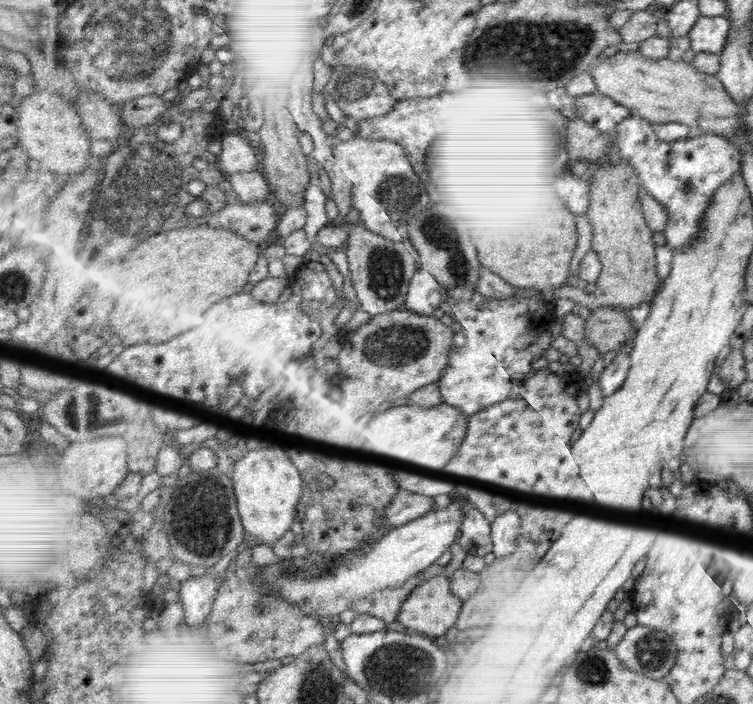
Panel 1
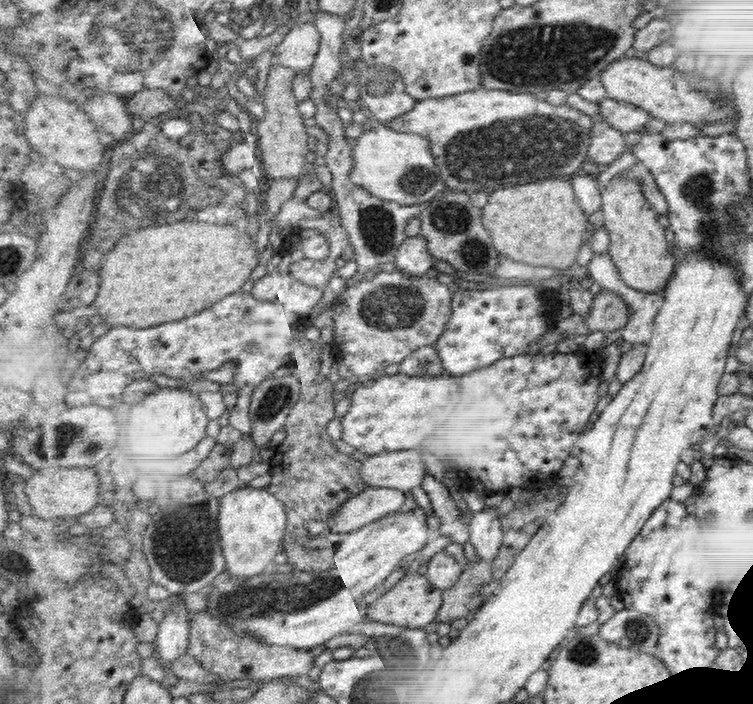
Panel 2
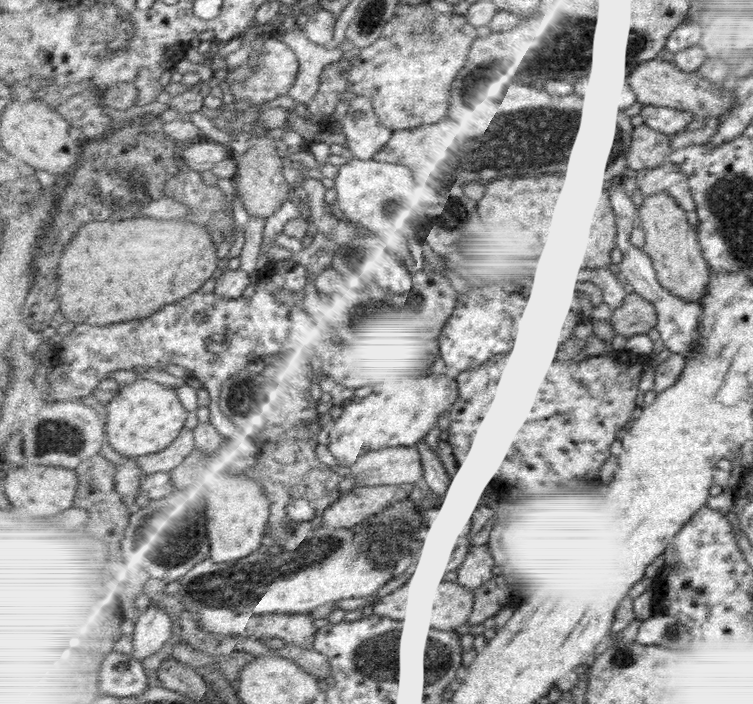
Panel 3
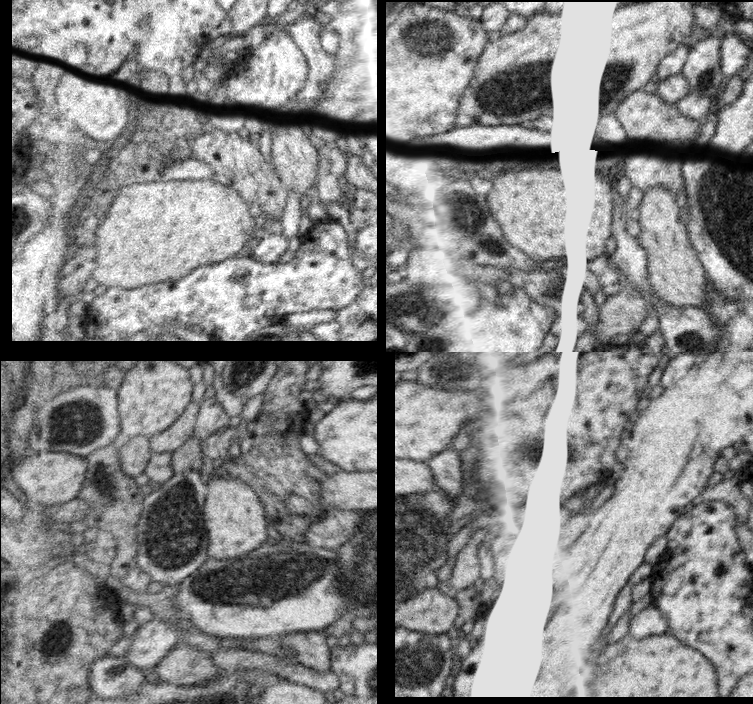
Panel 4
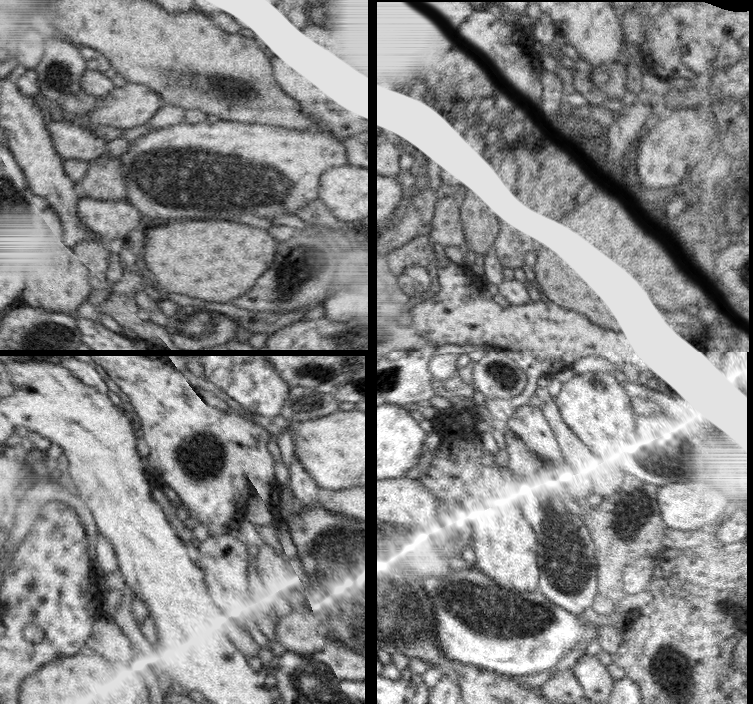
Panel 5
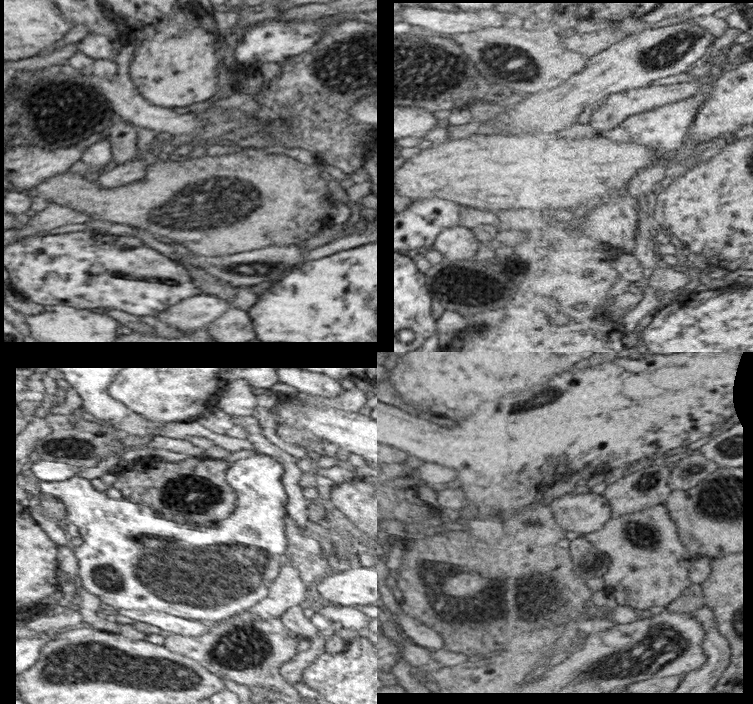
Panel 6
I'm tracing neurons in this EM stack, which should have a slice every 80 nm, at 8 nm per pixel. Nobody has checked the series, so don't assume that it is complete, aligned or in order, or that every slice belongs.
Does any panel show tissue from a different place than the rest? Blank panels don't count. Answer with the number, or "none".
6

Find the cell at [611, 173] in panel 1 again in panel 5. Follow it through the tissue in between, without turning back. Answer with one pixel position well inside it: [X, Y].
[55, 283]

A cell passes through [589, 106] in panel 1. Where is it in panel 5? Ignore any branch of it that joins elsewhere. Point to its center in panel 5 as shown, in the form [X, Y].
[71, 141]

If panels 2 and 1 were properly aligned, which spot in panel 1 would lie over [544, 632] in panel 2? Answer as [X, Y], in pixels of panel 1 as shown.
[558, 645]

